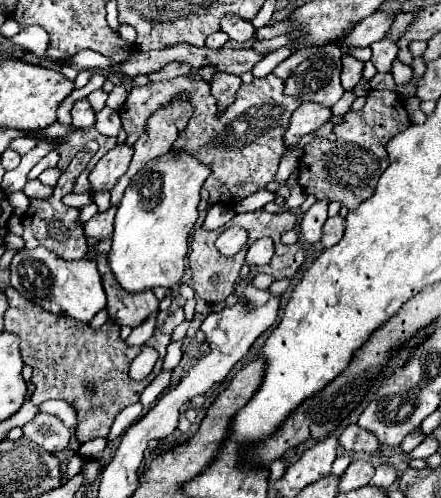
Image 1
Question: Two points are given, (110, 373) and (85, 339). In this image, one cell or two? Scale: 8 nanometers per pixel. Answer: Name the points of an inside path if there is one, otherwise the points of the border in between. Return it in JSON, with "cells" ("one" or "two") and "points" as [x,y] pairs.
{"cells":"one","points":[[108,376],[104,362]]}

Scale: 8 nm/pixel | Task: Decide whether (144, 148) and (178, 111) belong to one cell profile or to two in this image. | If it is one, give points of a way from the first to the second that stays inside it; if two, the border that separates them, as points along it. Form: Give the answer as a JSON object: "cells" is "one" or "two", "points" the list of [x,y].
{"cells":"one","points":[[152,138]]}

